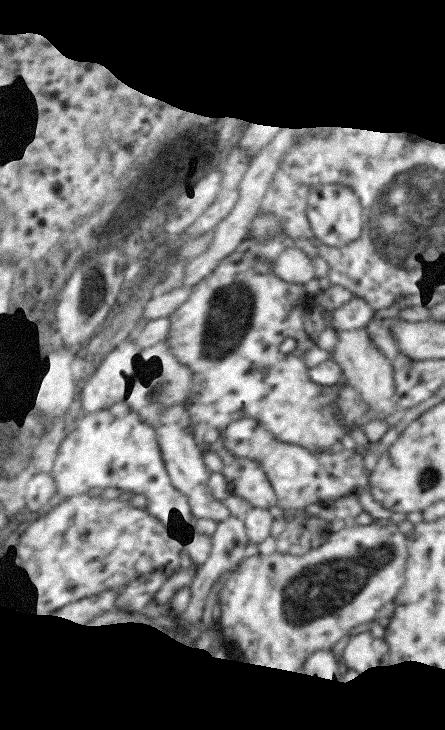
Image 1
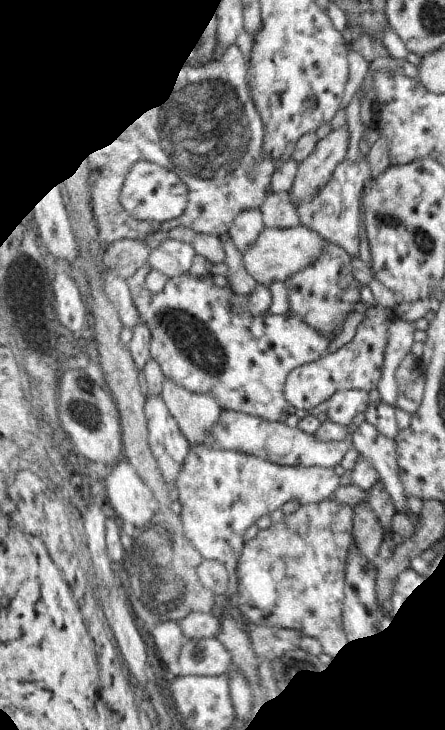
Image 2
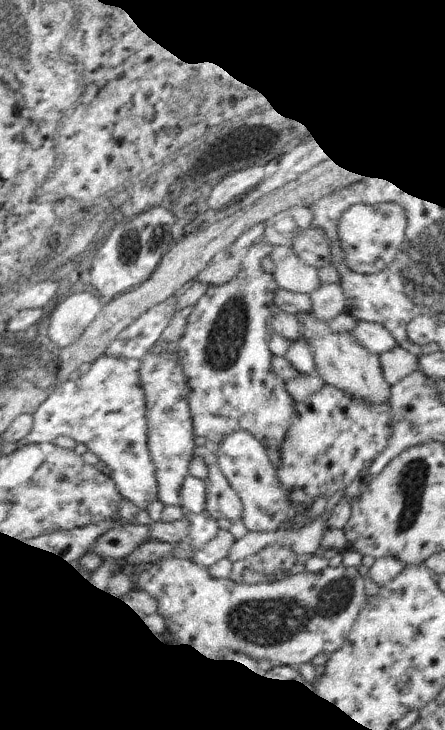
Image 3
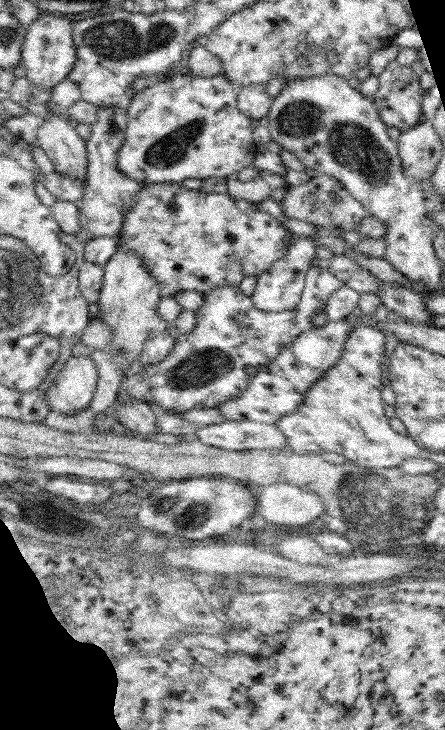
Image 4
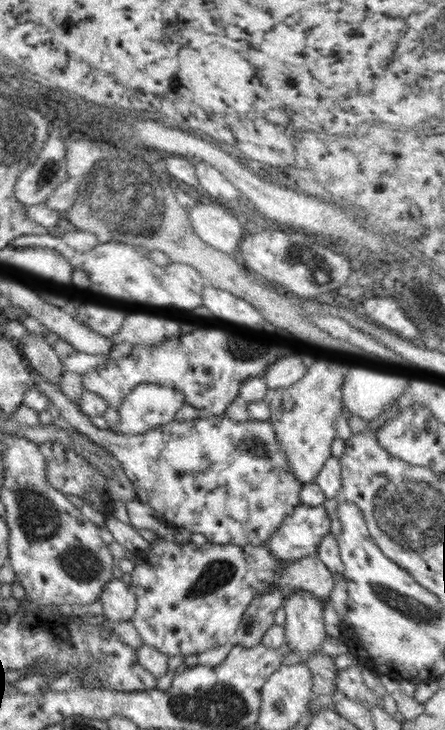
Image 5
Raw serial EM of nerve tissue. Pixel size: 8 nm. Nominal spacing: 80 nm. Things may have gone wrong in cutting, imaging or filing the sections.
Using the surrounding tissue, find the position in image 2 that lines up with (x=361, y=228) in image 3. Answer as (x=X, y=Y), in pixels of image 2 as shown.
(x=143, y=194)

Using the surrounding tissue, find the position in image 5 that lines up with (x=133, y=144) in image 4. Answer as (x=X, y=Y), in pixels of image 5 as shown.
(x=240, y=589)

